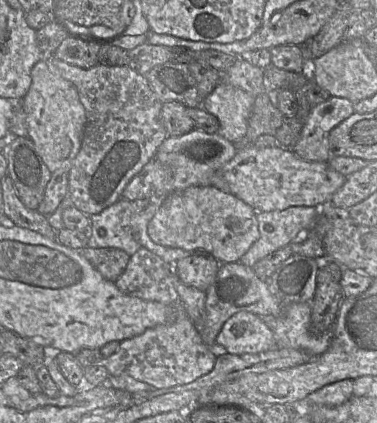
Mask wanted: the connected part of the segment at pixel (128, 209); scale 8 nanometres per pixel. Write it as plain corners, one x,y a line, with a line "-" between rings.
121,197
116,203
102,212
90,216
91,237
88,239
88,247
117,248
125,251
129,256
132,256
140,248
146,248
171,265
187,257
191,252
156,244
149,237
147,232
148,223
154,216
162,200
160,197
150,197
140,200
127,200

